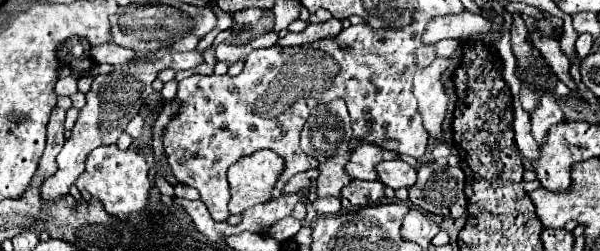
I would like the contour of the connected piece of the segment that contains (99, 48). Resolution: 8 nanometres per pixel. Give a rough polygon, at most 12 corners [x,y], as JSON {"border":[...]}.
{"border":[[102,43],[90,49],[98,63],[126,65],[136,53],[116,43]]}

